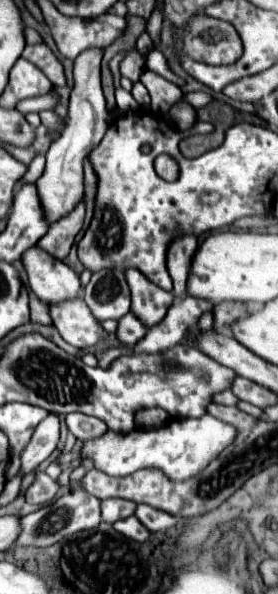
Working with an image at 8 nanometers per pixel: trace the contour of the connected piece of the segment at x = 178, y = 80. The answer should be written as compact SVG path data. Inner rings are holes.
M155 48L147 54L147 68L153 70L153 72L157 72L157 74L161 74L163 78L167 78L169 82L173 82L173 84L177 84L177 86L185 86L185 80L183 80L181 76L177 76L177 74L169 68L165 56L163 56L159 50L155 50Z

